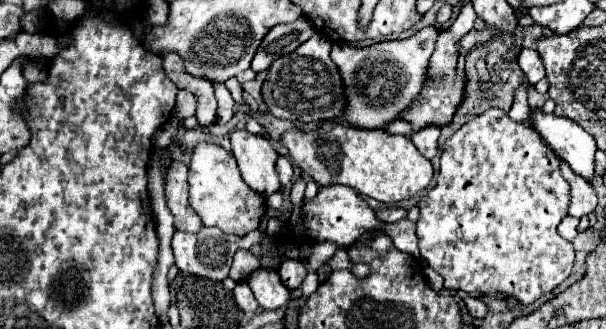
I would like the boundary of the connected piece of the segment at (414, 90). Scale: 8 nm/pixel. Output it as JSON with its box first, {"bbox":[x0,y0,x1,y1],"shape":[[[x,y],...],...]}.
{"bbox":[331,26,441,128],"shape":[[[427,26],[407,40],[379,42],[367,48],[355,48],[343,42],[335,42],[331,50],[331,60],[339,68],[347,98],[347,106],[341,118],[359,128],[385,128],[387,124],[395,122],[405,110],[411,108],[423,86],[431,80],[429,64],[437,38],[441,34],[441,28]]]}

